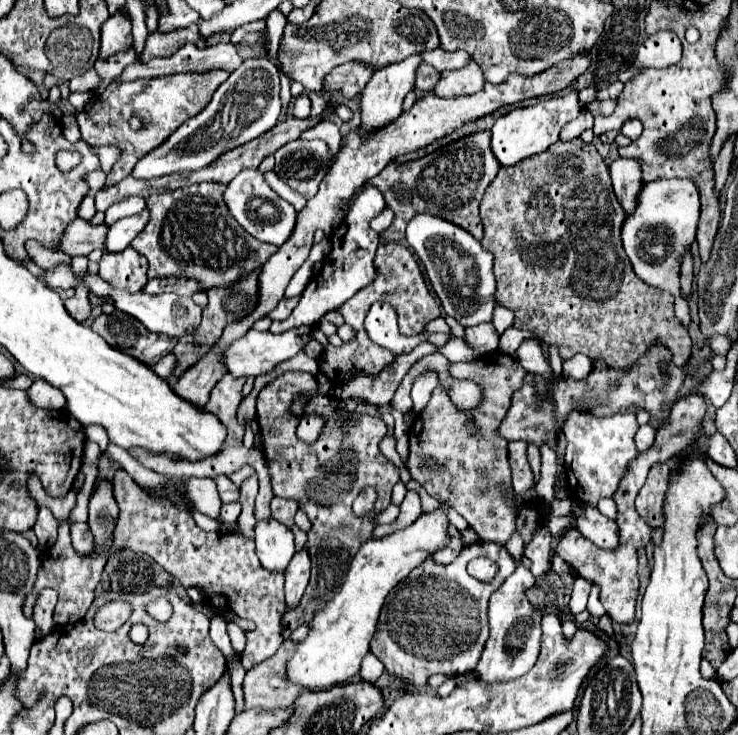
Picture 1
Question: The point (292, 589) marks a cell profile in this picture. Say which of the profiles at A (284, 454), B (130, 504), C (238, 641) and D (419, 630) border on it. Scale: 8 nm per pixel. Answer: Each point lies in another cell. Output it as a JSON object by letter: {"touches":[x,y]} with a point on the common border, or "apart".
{"A":{"touches":[308,580]},"B":{"touches":[283,590]},"C":"apart","D":"apart"}

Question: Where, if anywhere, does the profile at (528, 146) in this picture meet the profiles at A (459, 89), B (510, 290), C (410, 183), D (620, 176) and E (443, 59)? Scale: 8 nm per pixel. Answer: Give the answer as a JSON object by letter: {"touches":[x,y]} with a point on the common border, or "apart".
{"A":"apart","B":{"touches":[529,157]},"C":{"touches":[492,150]},"D":"apart","E":"apart"}

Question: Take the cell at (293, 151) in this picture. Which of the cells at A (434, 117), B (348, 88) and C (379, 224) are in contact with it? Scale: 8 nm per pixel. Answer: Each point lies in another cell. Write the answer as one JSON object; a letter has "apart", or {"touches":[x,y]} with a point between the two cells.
{"A":{"touches":[321,181]},"B":"apart","C":"apart"}

